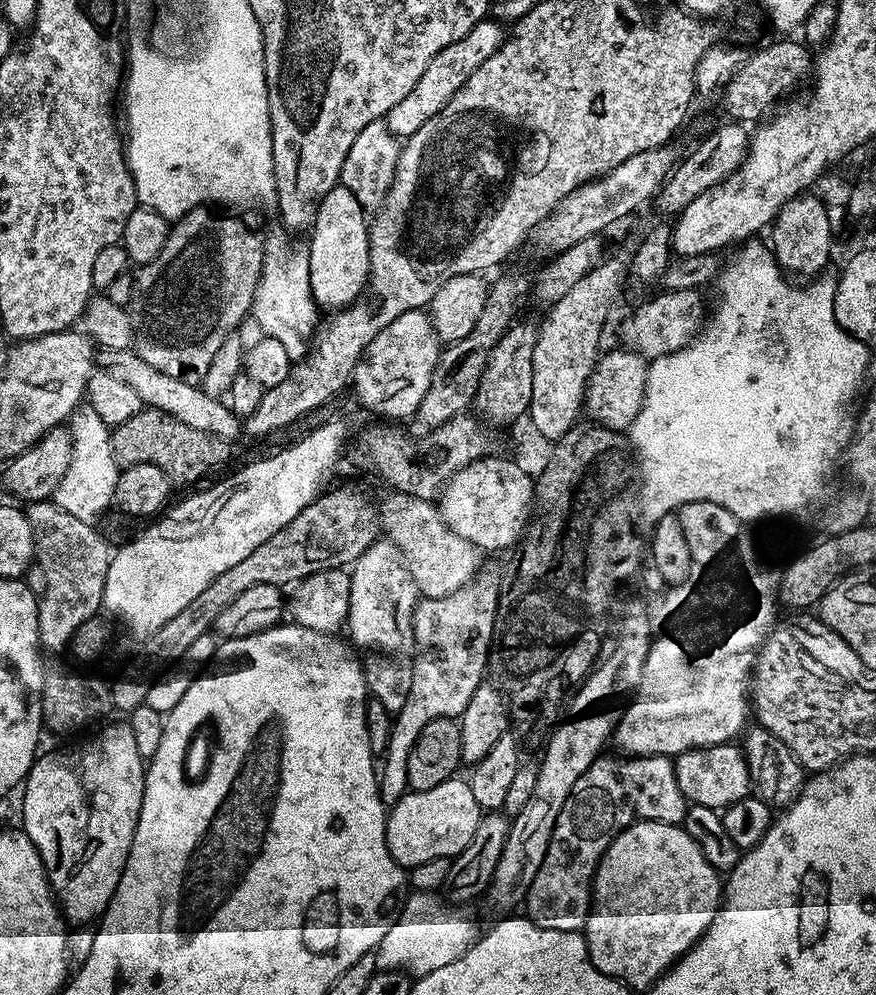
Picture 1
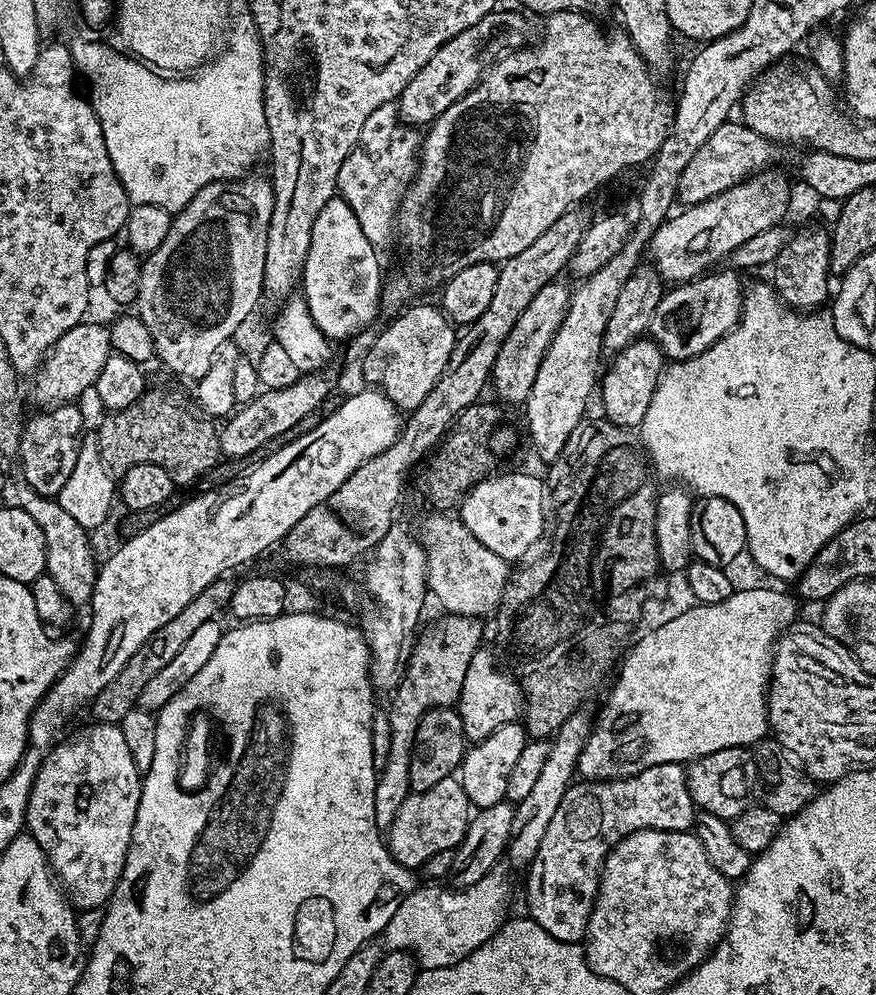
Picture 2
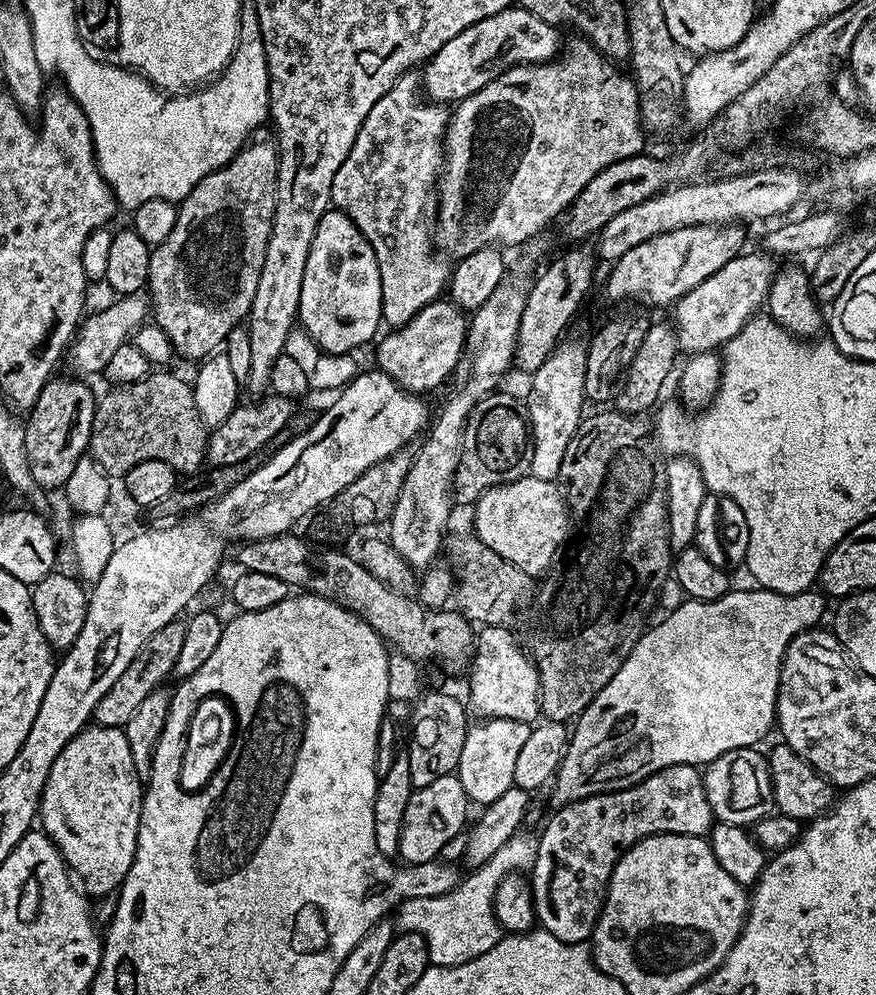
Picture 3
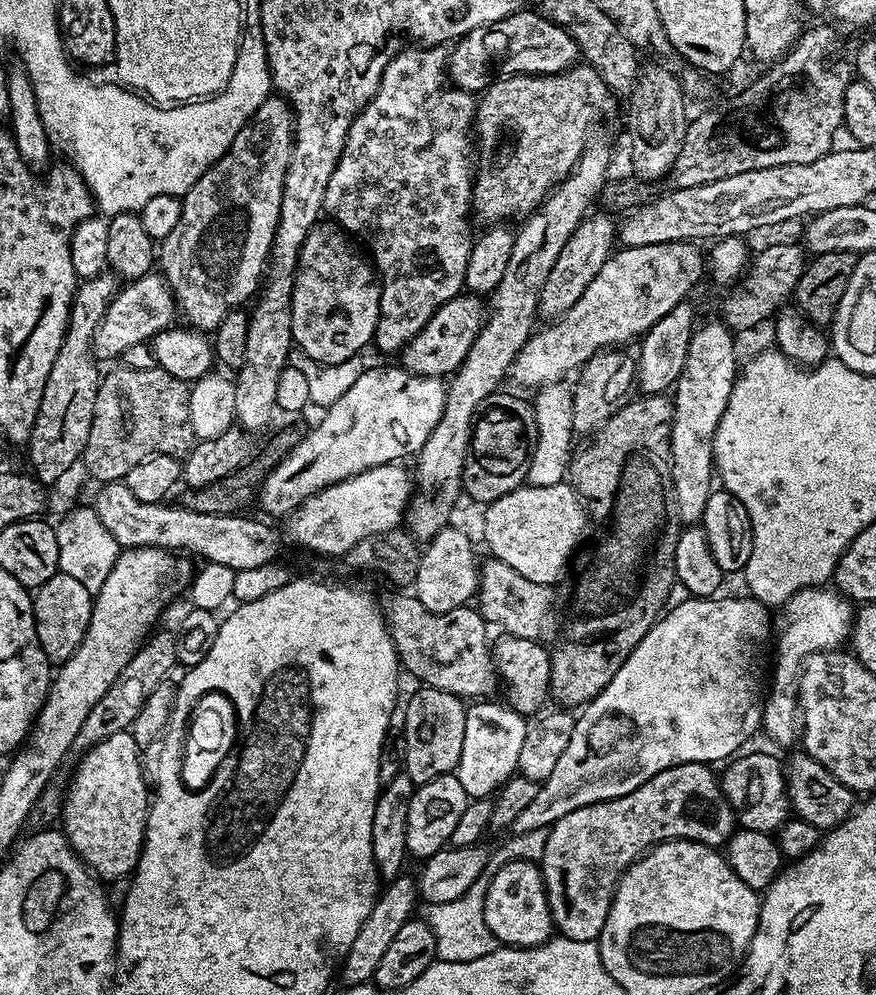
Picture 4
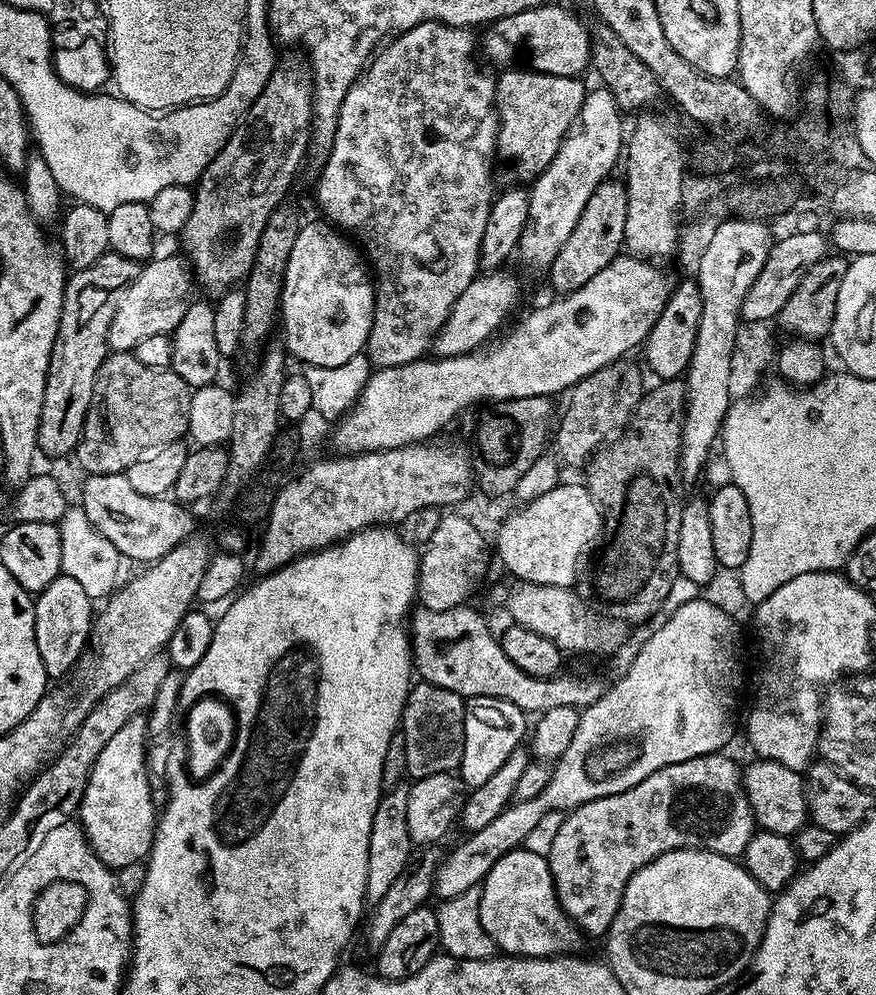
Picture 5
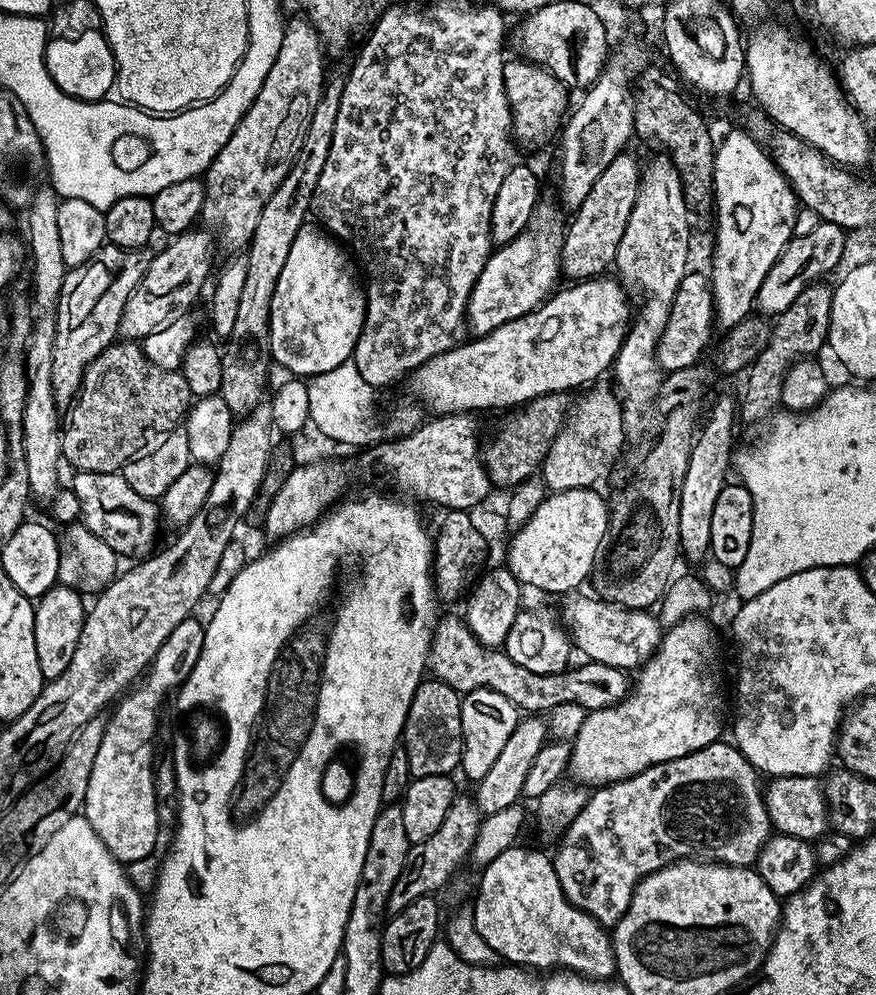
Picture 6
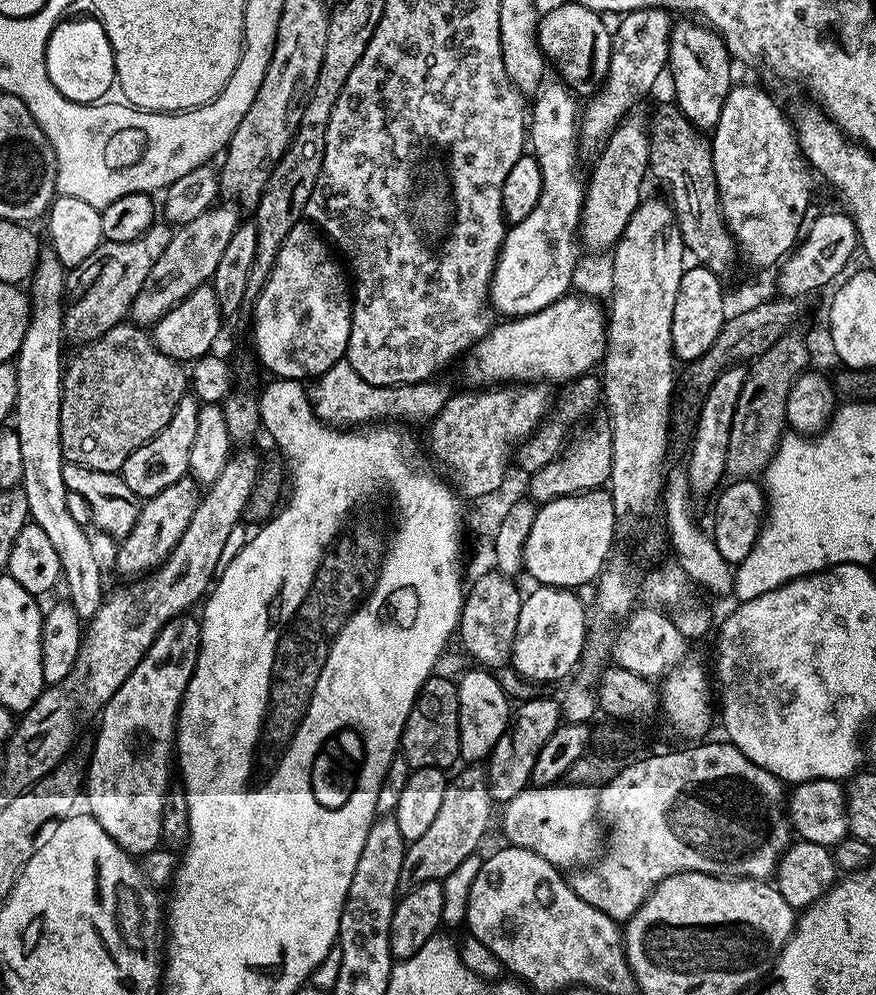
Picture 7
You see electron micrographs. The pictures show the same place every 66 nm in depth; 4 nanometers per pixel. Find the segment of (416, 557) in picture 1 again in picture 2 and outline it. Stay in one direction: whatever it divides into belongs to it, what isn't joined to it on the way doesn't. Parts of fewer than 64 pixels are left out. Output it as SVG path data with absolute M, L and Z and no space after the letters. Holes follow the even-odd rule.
M432 512L420 524L418 539L427 558L425 585L449 615L482 618L498 609L510 575L509 563L488 550L454 516Z

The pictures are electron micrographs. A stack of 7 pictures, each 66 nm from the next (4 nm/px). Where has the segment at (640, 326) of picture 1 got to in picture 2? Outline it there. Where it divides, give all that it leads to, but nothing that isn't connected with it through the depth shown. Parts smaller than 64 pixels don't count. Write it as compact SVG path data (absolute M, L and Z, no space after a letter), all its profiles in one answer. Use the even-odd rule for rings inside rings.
M712 270L694 280L669 287L654 310L654 318L650 318L647 335L652 343L658 345L660 351L672 362L689 360L714 346L714 342L723 338L740 320L742 283L740 284L739 278L741 277L735 271Z

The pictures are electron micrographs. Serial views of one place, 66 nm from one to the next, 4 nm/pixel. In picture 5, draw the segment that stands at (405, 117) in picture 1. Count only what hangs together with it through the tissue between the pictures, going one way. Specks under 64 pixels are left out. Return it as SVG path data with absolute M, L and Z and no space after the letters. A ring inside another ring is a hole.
M546 2L541 8L527 8L518 14L510 14L501 20L493 20L491 24L483 29L482 52L488 55L488 60L492 64L497 64L497 69L504 70L515 60L521 60L521 65L527 66L534 72L545 72L551 76L574 76L579 77L580 72L589 71L592 59L592 37L589 25L584 25L572 12L567 12L564 8L552 2Z

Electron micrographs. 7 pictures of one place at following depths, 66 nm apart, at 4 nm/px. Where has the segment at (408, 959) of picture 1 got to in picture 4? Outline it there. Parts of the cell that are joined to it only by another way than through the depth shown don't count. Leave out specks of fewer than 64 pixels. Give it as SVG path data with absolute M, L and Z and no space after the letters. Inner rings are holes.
M539 827L537 830L519 832L509 835L509 839L496 850L489 853L485 873L480 875L461 898L451 902L425 905L424 919L434 930L437 959L452 962L473 961L485 957L500 946L496 935L486 925L485 894L488 889L489 875L496 873L502 866L514 860L539 863L544 857L546 839L549 838L549 827Z

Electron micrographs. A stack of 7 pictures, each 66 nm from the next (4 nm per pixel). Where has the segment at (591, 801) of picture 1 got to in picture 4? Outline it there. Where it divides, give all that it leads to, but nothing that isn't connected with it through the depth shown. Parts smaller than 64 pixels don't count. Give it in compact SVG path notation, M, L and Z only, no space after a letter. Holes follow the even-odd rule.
M707 763L675 765L673 766L673 768L662 770L661 773L659 773L654 778L650 778L642 786L638 786L638 790L634 790L630 794L626 794L625 796L619 796L618 798L614 798L613 800L603 800L602 802L598 802L597 804L591 804L590 806L582 806L578 810L574 810L570 814L566 814L557 824L551 825L551 827L549 827L549 838L546 839L545 854L544 857L539 861L539 866L540 873L542 873L544 876L544 889L546 890L546 898L548 899L548 905L550 906L552 923L554 925L555 931L559 933L559 935L565 936L567 940L573 940L574 942L586 942L587 940L599 941L602 926L606 926L606 914L610 914L610 906L612 905L612 899L614 898L614 894L616 893L616 883L620 881L621 876L624 875L624 871L626 871L630 867L630 865L635 862L635 860L639 860L640 857L648 851L648 849L656 847L656 845L661 844L663 840L693 840L694 842L698 842L699 844L707 844L709 846L723 846L727 844L728 838L732 835L734 829L737 827L738 821L735 812L733 812L732 810L732 807L728 805L728 799L724 797L724 792L720 788L720 782L717 773L714 774L711 772L711 770L713 769L709 767Z

